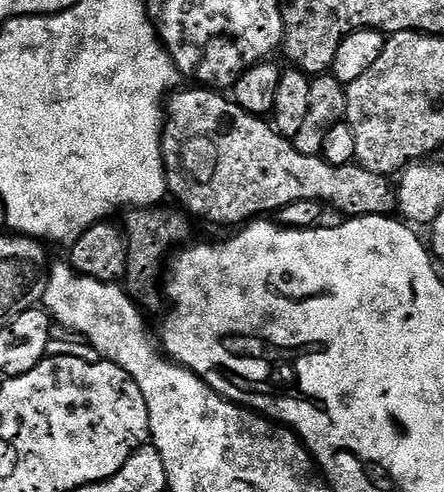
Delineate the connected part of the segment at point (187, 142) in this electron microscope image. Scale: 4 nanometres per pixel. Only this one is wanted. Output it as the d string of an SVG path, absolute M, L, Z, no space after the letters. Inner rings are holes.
M177 89L168 96L167 110L165 112L165 128L161 131L161 152L165 162L165 180L169 182L169 195L177 198L176 202L190 216L198 215L201 219L206 219L209 223L237 223L236 225L245 225L258 217L265 217L268 211L279 213L287 205L302 199L303 201L319 201L324 206L334 206L341 210L346 217L356 217L359 215L387 215L392 216L397 211L397 193L394 184L386 176L379 173L371 173L365 167L360 165L350 165L347 167L336 167L322 159L320 155L308 155L299 153L295 149L292 139L284 139L273 127L272 122L266 121L260 115L247 113L247 109L239 109L239 105L233 102L228 94L222 93L217 89L193 89L197 91L181 91Z

